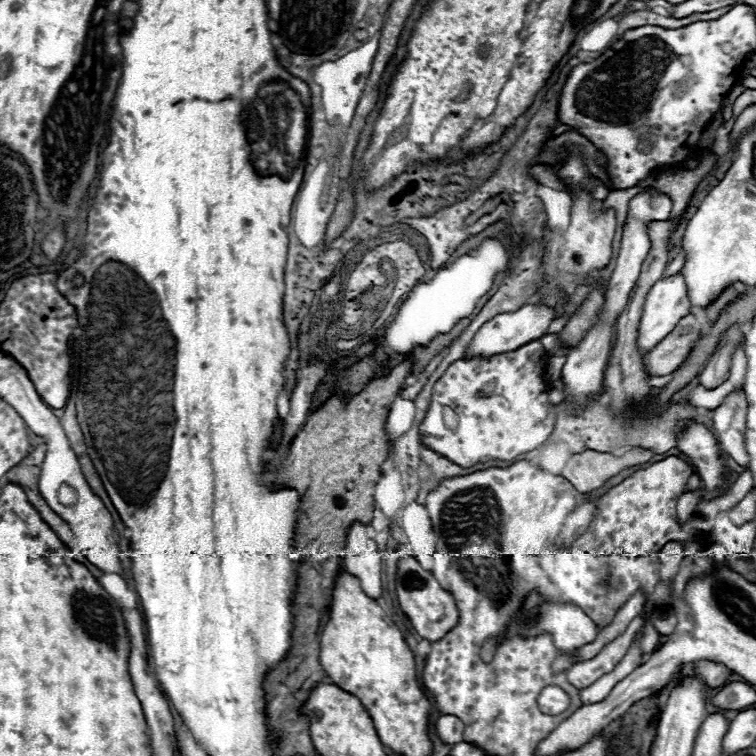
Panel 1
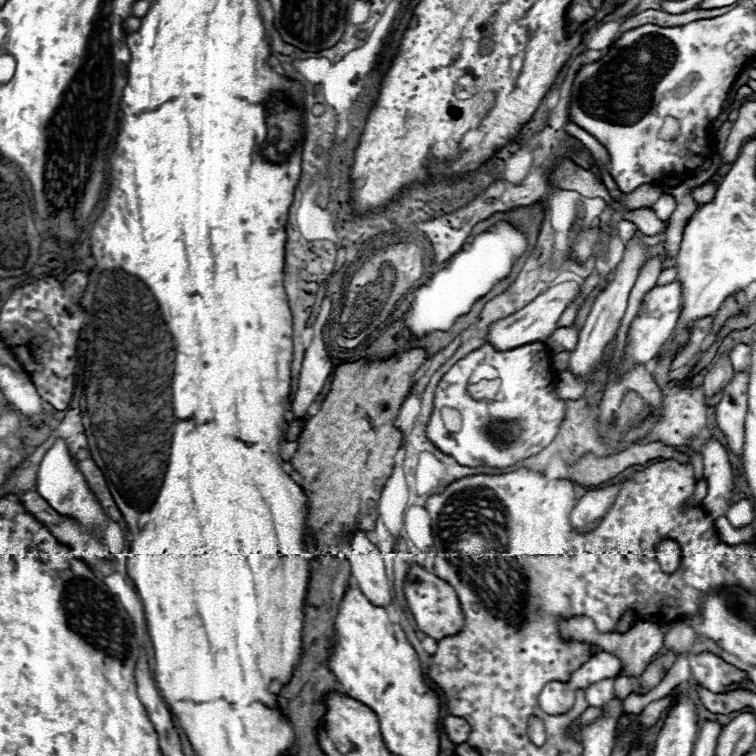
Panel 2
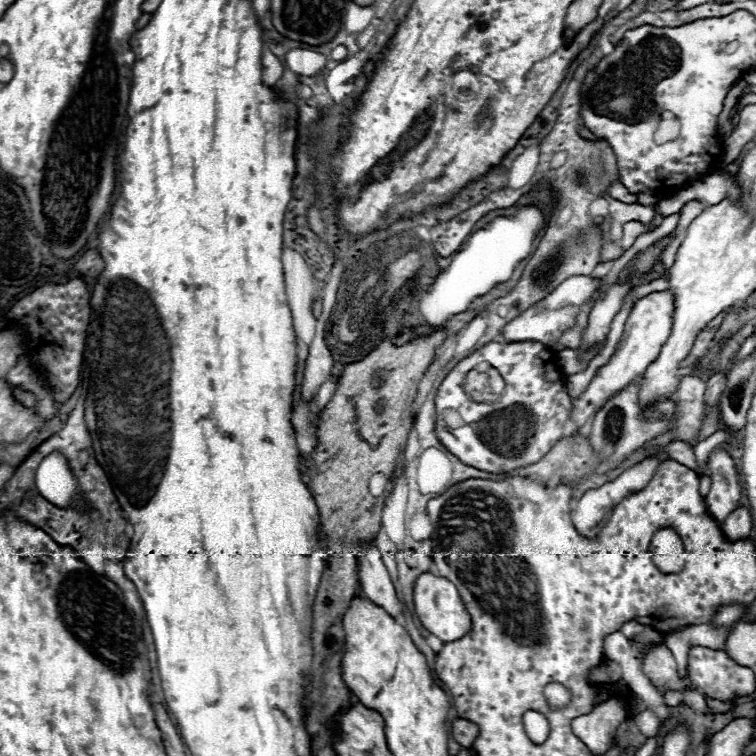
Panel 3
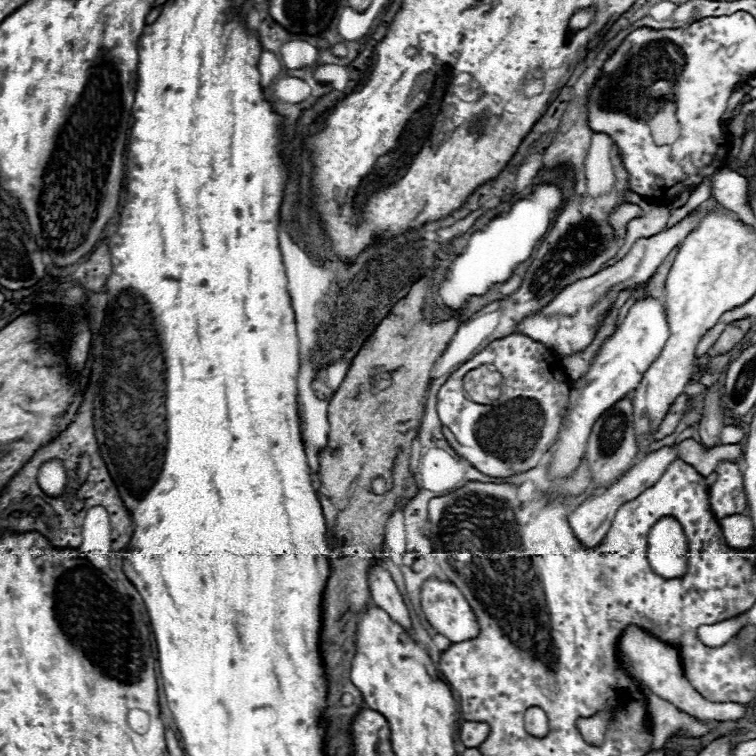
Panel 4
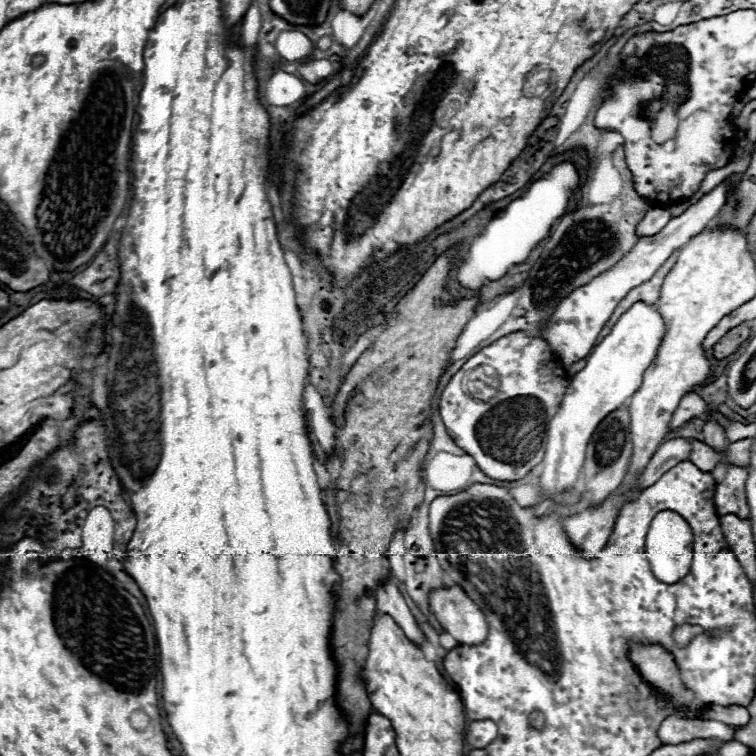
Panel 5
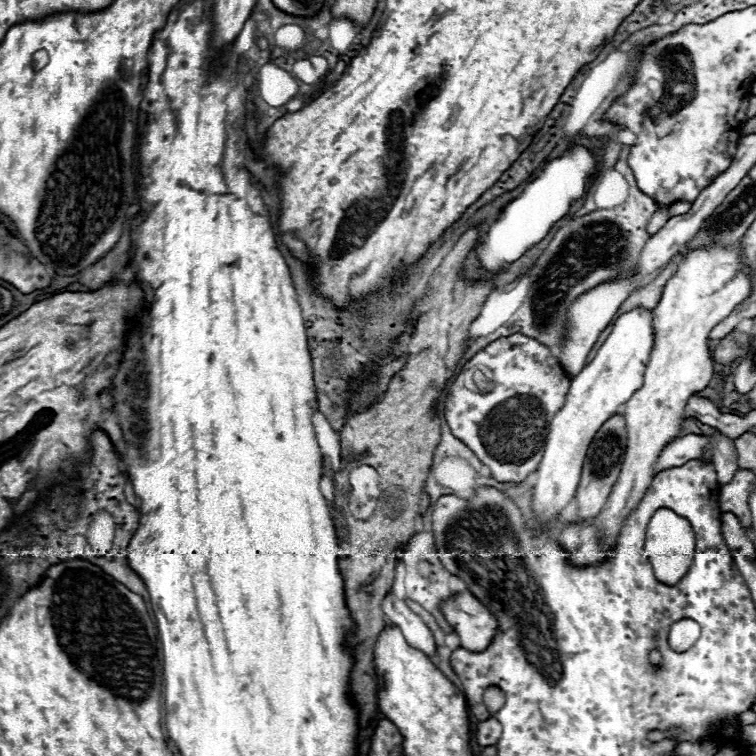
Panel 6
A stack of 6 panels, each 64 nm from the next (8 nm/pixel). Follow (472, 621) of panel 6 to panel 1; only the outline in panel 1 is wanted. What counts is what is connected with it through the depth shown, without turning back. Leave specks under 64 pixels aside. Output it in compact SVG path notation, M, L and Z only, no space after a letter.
M402 556L398 562L398 578L396 578L396 592L398 592L398 600L400 600L400 608L402 612L410 618L414 630L426 638L426 640L440 640L444 634L448 634L448 630L452 630L458 622L458 610L456 610L456 602L452 598L450 592L446 592L436 578L424 570L418 560L410 558L410 556Z

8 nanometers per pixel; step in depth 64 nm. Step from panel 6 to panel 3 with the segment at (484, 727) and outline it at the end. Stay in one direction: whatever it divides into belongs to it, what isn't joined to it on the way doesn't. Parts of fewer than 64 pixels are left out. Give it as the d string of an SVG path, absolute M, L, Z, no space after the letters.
M462 718L452 722L452 738L458 744L462 744L464 748L472 748L478 734L480 734L480 728L474 722L468 722L468 720L462 720Z

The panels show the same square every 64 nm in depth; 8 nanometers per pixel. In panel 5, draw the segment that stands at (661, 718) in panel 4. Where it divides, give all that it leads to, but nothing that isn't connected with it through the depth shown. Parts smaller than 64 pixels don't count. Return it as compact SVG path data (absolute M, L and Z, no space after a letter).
M670 716L662 722L662 726L658 730L658 738L664 744L680 744L680 742L688 742L694 738L720 738L720 740L728 742L728 740L736 738L736 730L730 728L728 724L716 722L716 720L692 722L692 720Z

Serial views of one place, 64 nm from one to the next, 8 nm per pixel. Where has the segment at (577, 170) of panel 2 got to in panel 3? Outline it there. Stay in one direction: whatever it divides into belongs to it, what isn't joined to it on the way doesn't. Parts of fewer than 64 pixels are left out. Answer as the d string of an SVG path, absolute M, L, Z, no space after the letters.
M606 196L608 204L610 204L610 238L612 242L620 240L622 238L622 226L630 220L640 220L642 224L648 224L654 216L652 208L648 206L640 206L640 204L624 204L624 202L618 202L610 196Z

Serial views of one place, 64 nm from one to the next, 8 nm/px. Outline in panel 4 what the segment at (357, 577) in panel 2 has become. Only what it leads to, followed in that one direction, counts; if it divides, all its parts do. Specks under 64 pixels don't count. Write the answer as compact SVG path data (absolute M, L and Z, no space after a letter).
M376 566L376 568L370 570L368 580L370 580L370 598L372 598L372 604L376 608L382 608L384 612L388 612L390 618L394 622L398 622L404 630L412 632L412 620L410 620L408 606L404 604L404 598L398 592L398 588L396 588L390 572L384 570L382 566Z

